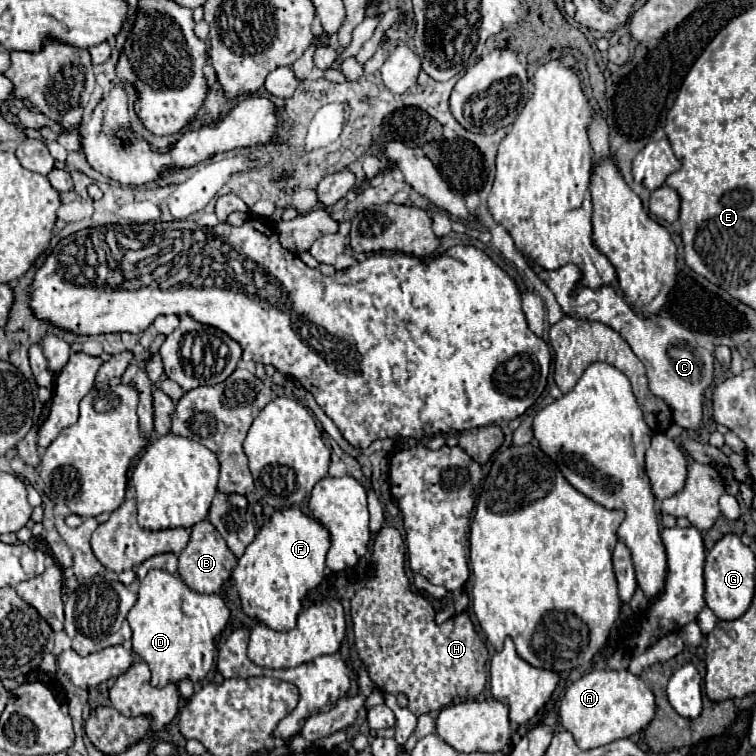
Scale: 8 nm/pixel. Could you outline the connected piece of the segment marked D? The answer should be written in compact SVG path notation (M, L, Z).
M154 569L138 587L138 601L128 613L132 627L132 649L152 671L152 685L164 687L184 677L200 683L214 665L216 637L230 619L230 609L216 593L198 593L176 575Z

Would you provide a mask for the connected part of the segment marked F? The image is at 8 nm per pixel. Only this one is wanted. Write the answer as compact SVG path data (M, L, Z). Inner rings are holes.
M296 505L274 511L258 531L256 539L248 545L246 553L238 559L232 573L244 613L276 631L294 629L302 597L324 579L328 549L330 533L310 513Z

